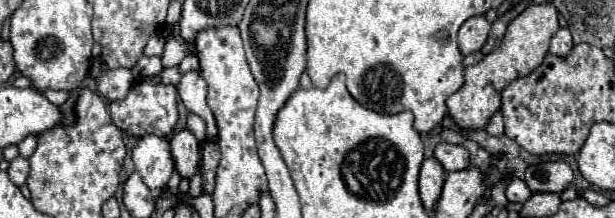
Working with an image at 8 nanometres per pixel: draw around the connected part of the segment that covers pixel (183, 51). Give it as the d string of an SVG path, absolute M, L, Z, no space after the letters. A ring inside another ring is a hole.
M167 24L163 36L165 36L165 48L161 56L163 66L179 66L179 62L187 56L187 46L175 38L175 28L171 24Z

